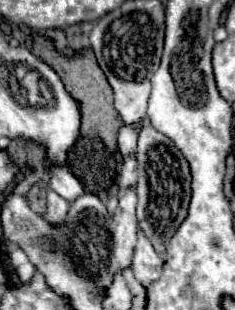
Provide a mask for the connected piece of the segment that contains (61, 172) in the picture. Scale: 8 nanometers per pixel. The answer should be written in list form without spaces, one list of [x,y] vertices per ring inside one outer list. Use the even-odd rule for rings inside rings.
[[[59,166],[59,168],[53,170],[51,186],[53,186],[55,192],[57,192],[59,196],[63,196],[67,202],[73,202],[75,198],[79,198],[79,196],[83,194],[81,182],[79,182],[65,166]]]

